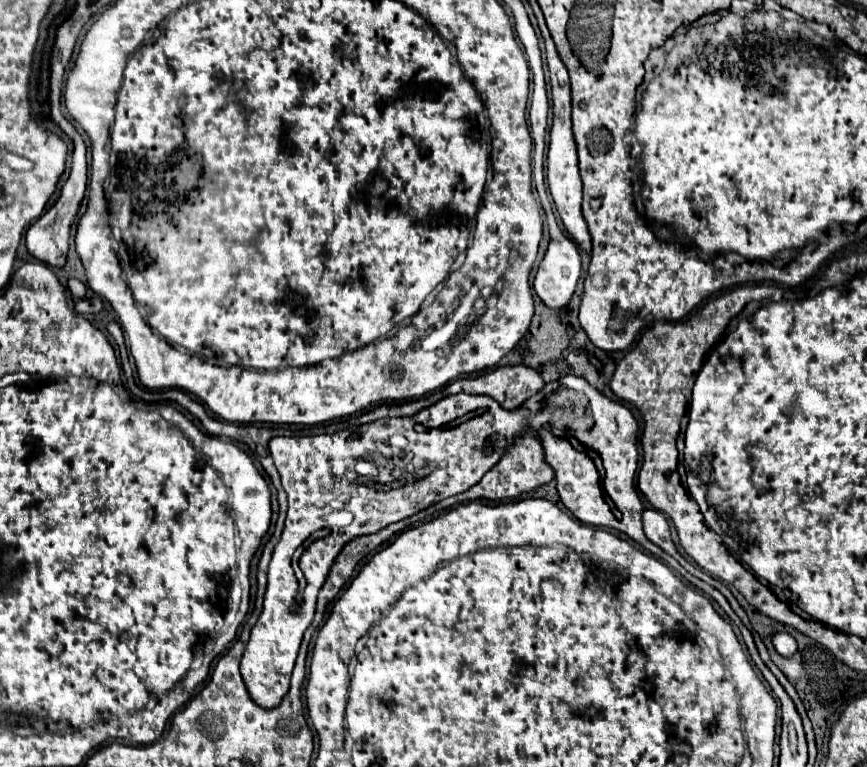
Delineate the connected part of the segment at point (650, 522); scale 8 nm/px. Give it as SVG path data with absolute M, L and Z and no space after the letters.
M648 508L648 510L644 510L644 514L642 514L642 522L644 522L644 532L646 532L648 540L654 542L654 544L658 544L658 546L660 546L664 552L668 552L670 556L674 556L684 568L690 566L690 568L692 568L692 574L694 574L696 566L694 566L692 562L688 562L684 556L678 554L678 550L676 550L676 546L674 546L674 542L672 542L672 536L670 536L668 520L664 518L664 514L658 512L658 510Z

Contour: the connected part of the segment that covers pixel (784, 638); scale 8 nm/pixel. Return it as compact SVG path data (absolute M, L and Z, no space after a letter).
M776 634L774 636L774 648L780 656L790 658L796 652L796 640L790 634Z

